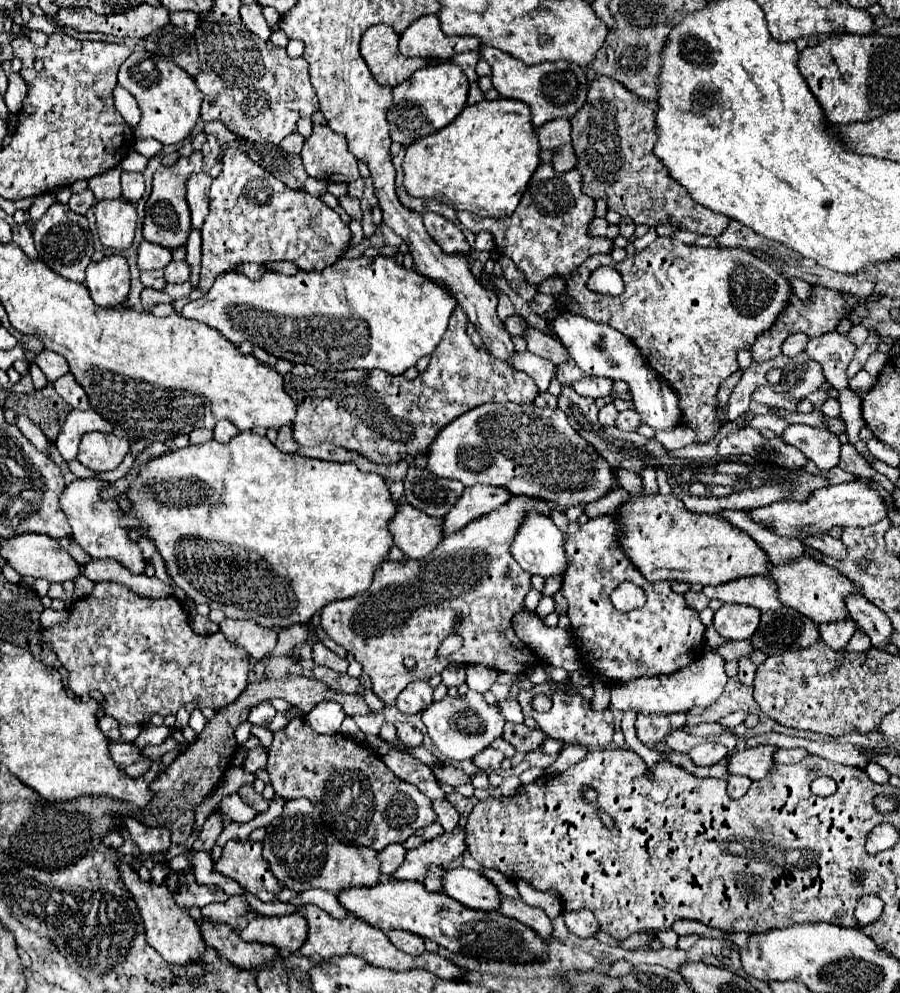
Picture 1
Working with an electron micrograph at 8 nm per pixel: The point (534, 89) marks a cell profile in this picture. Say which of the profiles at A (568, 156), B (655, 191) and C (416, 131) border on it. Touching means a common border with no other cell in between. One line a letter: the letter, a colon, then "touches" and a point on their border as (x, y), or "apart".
A: apart
B: touches (583, 104)
C: apart

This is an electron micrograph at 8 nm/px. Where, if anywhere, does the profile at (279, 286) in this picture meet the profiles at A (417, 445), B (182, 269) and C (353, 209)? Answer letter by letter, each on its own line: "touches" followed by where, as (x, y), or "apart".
A: touches (348, 369)
B: apart
C: apart

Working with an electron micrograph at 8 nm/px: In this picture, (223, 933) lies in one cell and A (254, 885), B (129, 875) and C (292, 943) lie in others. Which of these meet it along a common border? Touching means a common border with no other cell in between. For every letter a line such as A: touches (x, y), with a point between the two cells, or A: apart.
A: apart
B: touches (202, 935)
C: touches (258, 942)

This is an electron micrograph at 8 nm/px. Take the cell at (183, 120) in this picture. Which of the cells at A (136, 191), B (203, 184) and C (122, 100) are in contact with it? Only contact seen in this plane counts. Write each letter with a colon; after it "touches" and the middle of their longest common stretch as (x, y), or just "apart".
A: apart
B: apart
C: touches (135, 99)

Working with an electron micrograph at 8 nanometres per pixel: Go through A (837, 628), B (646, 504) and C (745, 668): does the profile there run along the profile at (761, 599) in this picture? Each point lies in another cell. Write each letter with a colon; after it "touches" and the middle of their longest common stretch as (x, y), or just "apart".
A: apart
B: touches (736, 578)
C: apart

